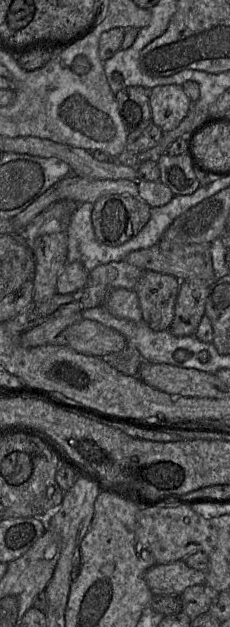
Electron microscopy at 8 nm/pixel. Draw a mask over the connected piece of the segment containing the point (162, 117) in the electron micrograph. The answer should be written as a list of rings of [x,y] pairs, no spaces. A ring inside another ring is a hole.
[[[177,84],[159,85],[149,90],[152,122],[163,132],[176,128],[187,116],[192,101]]]

